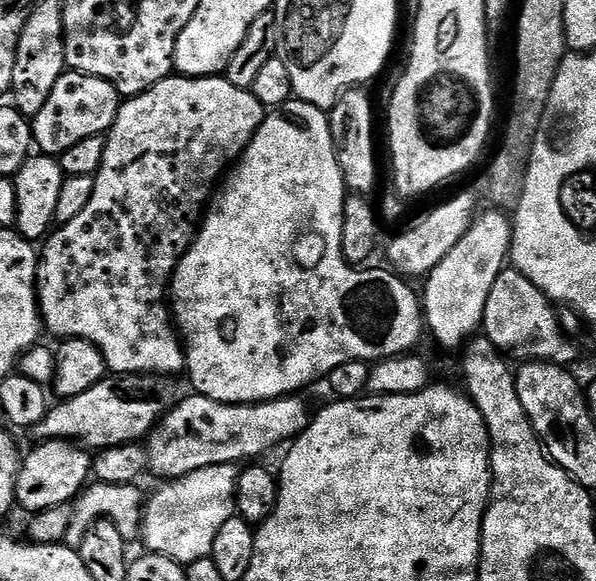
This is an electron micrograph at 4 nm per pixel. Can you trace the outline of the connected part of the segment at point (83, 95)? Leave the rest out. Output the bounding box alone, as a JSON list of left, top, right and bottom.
[30,70,120,157]

